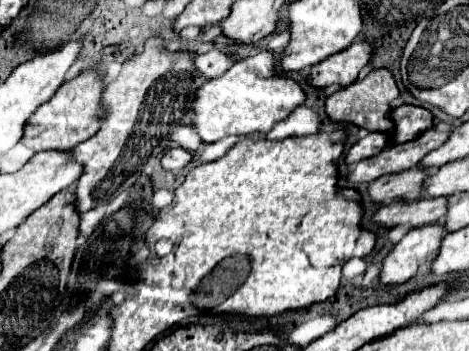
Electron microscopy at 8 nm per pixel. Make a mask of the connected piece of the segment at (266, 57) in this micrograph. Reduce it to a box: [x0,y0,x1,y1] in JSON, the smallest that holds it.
[194,49,306,143]

